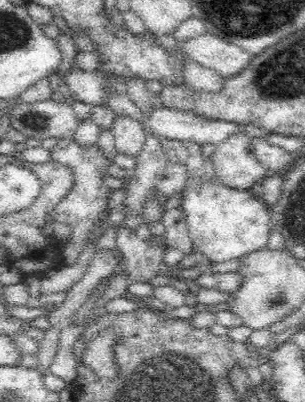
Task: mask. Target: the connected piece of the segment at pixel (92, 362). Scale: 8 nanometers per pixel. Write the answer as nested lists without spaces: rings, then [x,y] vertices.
[[[107,331],[99,335],[82,354],[82,362],[84,362],[95,374],[113,378],[117,374],[117,367],[113,361],[113,342],[115,342],[115,333]]]

